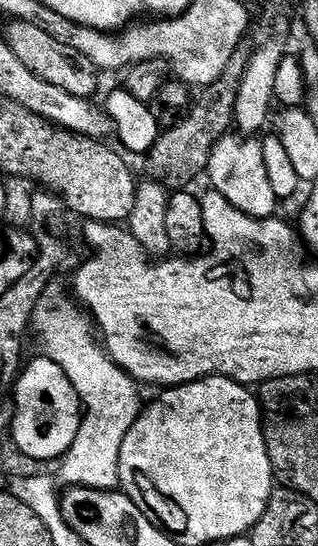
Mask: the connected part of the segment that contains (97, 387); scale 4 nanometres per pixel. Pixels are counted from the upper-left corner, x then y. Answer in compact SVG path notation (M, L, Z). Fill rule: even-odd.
M52 295L46 296L40 303L40 308L34 312L32 322L32 332L37 332L37 341L41 344L40 352L44 356L50 357L71 379L75 391L79 395L84 413L79 435L75 443L65 452L63 460L60 462L61 474L57 481L64 487L80 487L82 489L111 489L116 490L121 484L121 448L123 439L127 439L127 431L137 421L137 416L143 408L143 400L137 394L138 382L134 381L128 373L123 372L116 363L109 358L109 353L105 350L104 344L95 336L95 325L88 312L84 308L78 307L72 300L61 301L57 305Z

